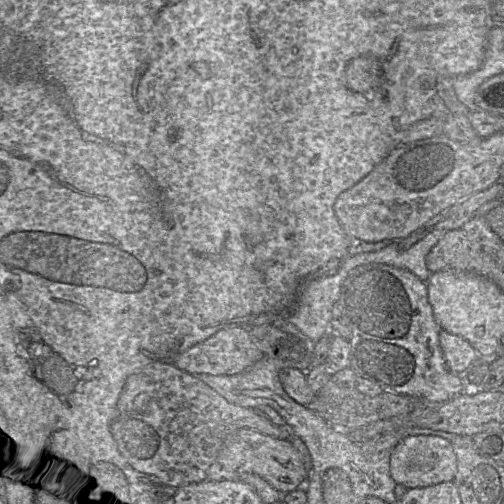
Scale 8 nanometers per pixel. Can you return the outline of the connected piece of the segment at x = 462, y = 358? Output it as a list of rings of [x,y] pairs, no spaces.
[[[442,329],[439,343],[448,368],[456,374],[463,375],[470,364],[480,357],[467,340]]]

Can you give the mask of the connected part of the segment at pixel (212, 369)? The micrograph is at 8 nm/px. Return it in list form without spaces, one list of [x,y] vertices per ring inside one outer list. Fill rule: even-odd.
[[[229,325],[185,351],[173,354],[166,362],[189,374],[234,375],[245,371],[262,357],[246,327]]]

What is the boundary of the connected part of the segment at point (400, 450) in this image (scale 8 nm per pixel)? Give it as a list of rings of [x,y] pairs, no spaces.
[[[408,435],[394,447],[390,456],[390,475],[396,484],[407,489],[427,487],[452,481],[457,471],[457,459],[451,443],[440,436]]]

